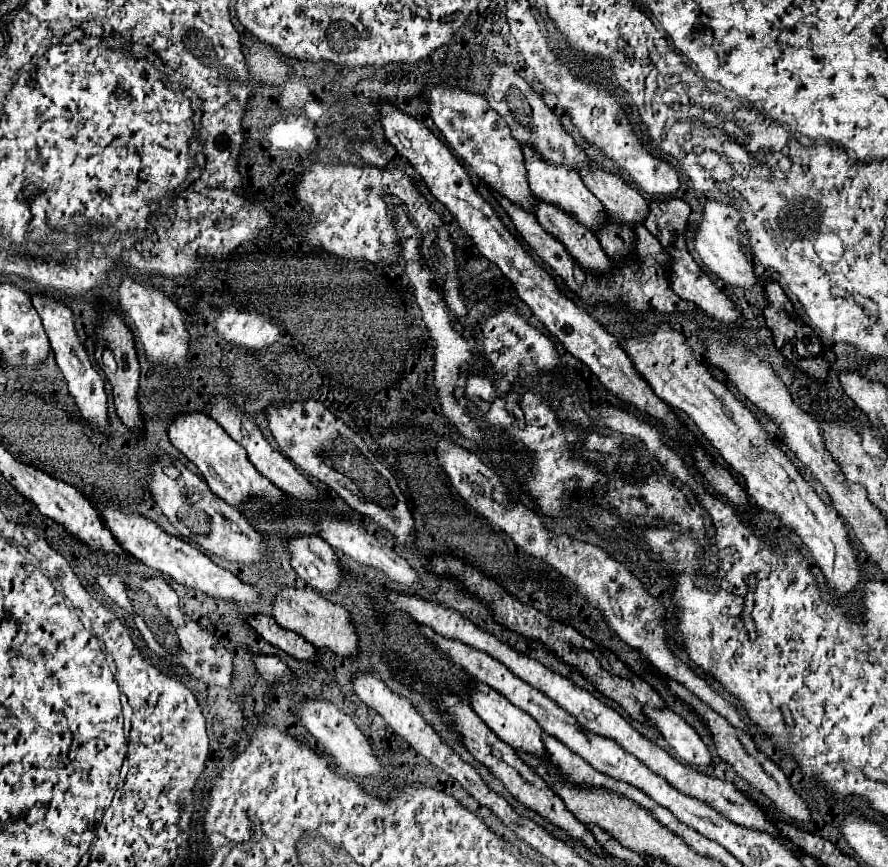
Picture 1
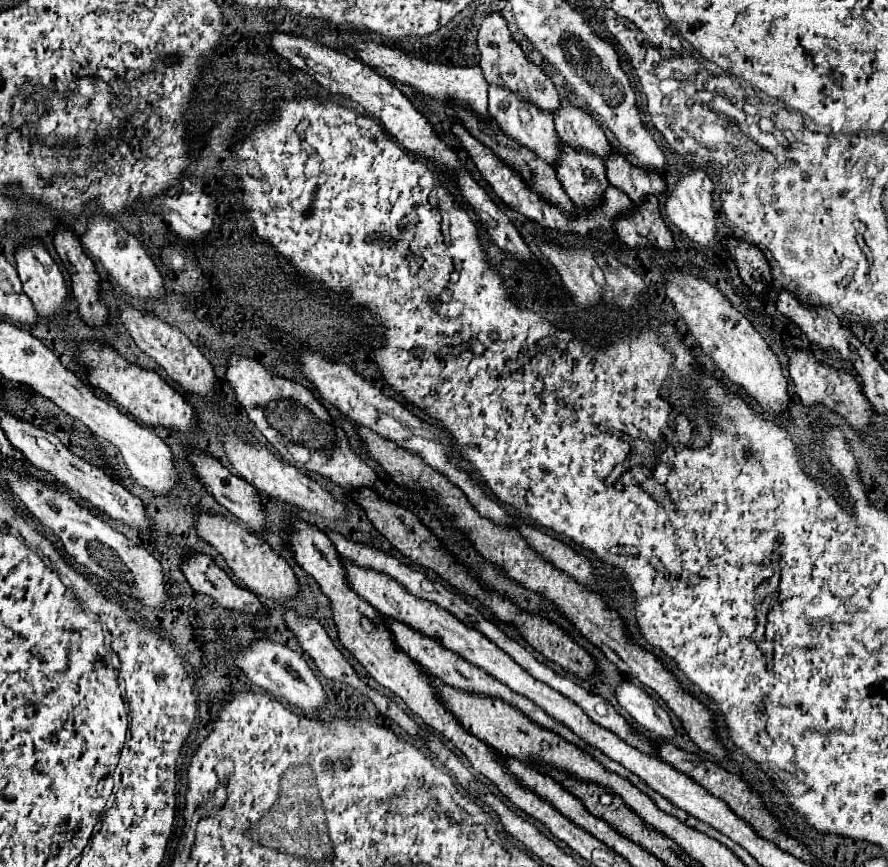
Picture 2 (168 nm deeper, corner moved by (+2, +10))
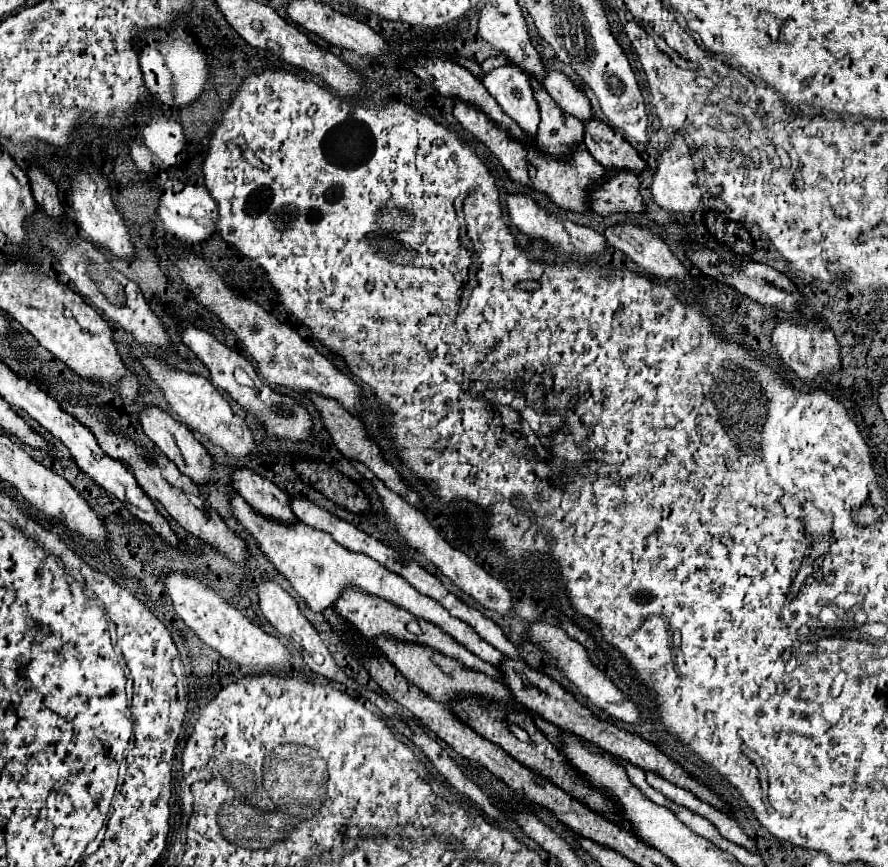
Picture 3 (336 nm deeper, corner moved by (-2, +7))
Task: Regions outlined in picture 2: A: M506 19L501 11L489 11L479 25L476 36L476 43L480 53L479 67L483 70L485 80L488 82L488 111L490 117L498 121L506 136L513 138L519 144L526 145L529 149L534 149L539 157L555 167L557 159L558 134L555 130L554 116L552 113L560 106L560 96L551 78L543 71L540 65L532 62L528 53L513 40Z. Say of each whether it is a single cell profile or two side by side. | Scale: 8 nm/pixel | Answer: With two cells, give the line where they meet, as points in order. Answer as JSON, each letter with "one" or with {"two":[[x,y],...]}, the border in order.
{"A":{"two":[[488,84],[502,84],[551,113]]}}

